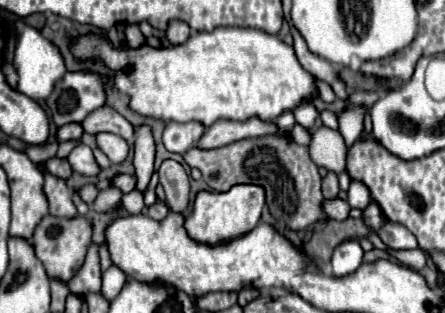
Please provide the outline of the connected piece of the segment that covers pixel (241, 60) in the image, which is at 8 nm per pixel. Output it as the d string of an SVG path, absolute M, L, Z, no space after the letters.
M238 26L214 28L212 32L192 34L180 46L170 48L142 46L138 50L114 48L106 38L100 36L82 36L72 46L72 52L76 58L102 58L106 66L114 72L114 88L130 96L130 108L142 116L152 116L164 122L196 120L204 126L210 126L220 118L244 122L254 116L264 122L272 122L280 114L288 110L292 112L302 102L312 102L318 96L316 78L300 66L294 48L284 44L278 36L272 36L256 28L238 28Z

